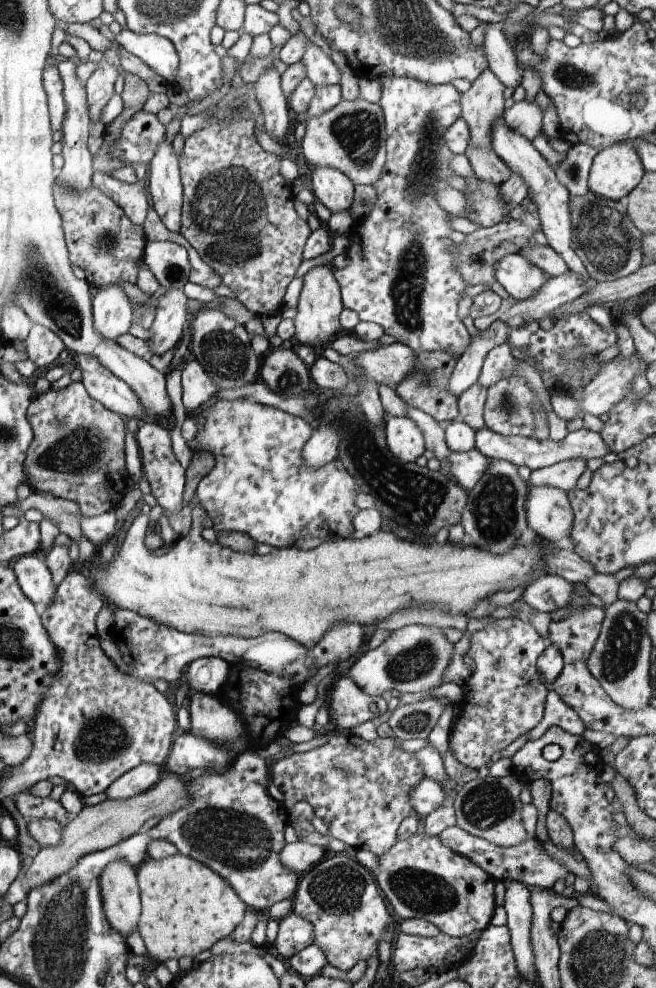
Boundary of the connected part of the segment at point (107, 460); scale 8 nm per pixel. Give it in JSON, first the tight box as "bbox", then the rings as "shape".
{"bbox":[26,383,127,517],"shape":[[[70,383],[60,389],[49,389],[38,393],[29,406],[29,422],[35,430],[33,444],[30,445],[26,471],[31,474],[30,486],[37,492],[53,494],[61,499],[76,501],[84,517],[101,515],[116,510],[126,494],[127,476],[124,474],[125,454],[124,436],[127,420],[117,412],[107,409],[101,402],[94,400],[84,383]]]}

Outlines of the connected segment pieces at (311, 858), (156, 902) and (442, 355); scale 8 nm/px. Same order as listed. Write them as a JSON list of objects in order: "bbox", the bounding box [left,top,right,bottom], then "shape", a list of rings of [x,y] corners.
[{"bbox":[280,841,328,876],"shape":[[[296,841],[295,843],[286,843],[286,846],[283,846],[280,858],[285,867],[302,876],[328,853],[328,850],[321,845]]]},{"bbox":[137,853,248,963],"shape":[[[176,853],[162,860],[147,858],[137,869],[141,915],[137,926],[147,955],[155,963],[210,951],[242,922],[248,906],[209,866]]]},{"bbox":[395,351,459,425],"shape":[[[413,351],[416,358],[414,368],[402,382],[395,386],[395,391],[410,407],[427,412],[439,423],[445,425],[459,418],[459,398],[449,391],[449,382],[457,363],[457,356],[450,351]]]}]

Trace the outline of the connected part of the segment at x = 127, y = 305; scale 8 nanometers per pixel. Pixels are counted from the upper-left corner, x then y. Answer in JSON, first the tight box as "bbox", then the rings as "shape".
{"bbox":[93,284,133,341],"shape":[[[118,284],[102,288],[93,296],[93,325],[104,338],[115,341],[129,332],[133,307]]]}

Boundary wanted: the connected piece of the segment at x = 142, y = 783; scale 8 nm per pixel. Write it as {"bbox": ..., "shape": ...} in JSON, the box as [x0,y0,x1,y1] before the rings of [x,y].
{"bbox":[106,761,160,799],"shape":[[[150,761],[141,762],[127,773],[119,776],[106,792],[110,799],[127,799],[154,786],[159,781],[158,778],[160,778],[160,766]]]}

